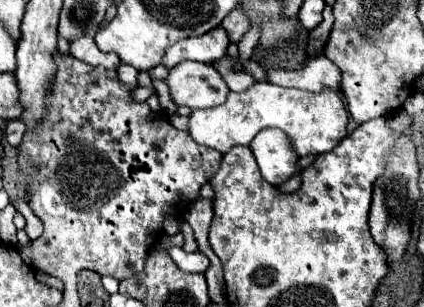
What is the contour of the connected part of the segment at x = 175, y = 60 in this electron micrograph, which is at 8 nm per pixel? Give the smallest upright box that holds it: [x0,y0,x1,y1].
[162,27,228,67]

